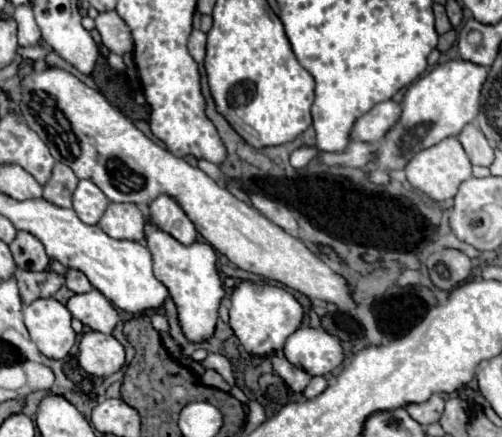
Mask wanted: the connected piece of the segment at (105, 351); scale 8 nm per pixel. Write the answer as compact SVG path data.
M98 331L84 333L78 363L88 375L108 377L124 367L124 347L112 335Z

